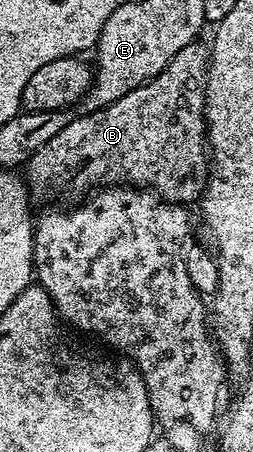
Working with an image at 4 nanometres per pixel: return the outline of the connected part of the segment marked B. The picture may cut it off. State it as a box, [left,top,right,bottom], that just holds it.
[26,41,210,204]

